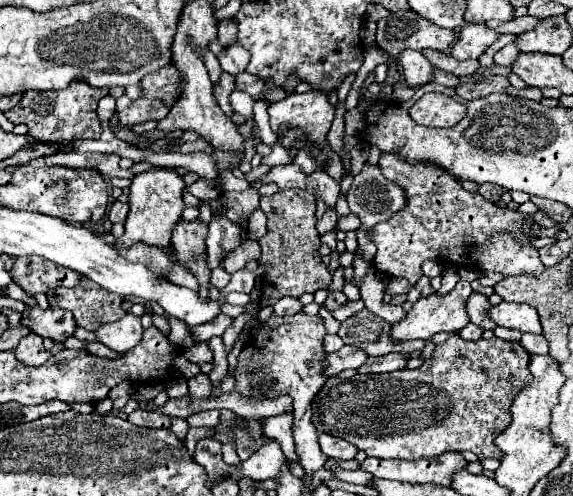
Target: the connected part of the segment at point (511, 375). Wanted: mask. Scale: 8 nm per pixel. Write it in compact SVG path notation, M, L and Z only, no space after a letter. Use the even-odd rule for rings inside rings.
M458 333L436 345L430 361L422 363L418 369L400 369L392 373L378 375L360 375L356 373L350 379L330 377L320 395L312 403L312 423L318 433L330 433L358 449L366 451L368 457L394 457L394 459L434 459L450 451L472 451L478 457L502 459L502 451L496 449L494 439L512 423L512 401L516 391L532 379L528 371L530 355L520 341L502 341L498 337L489 340L465 341Z

